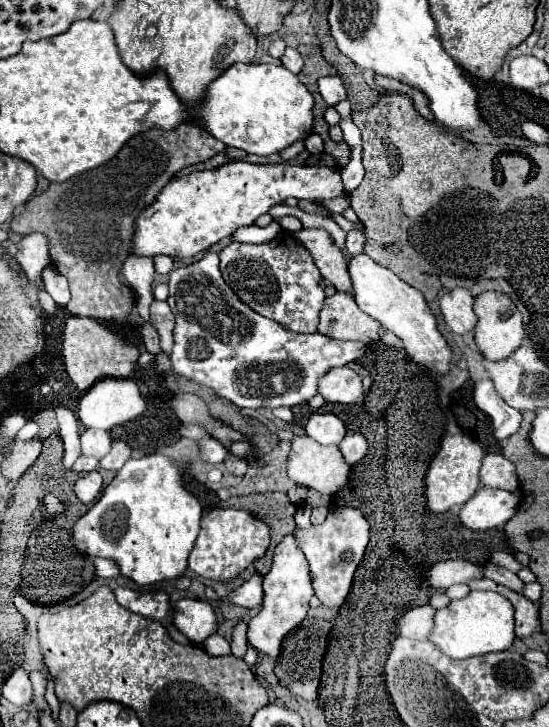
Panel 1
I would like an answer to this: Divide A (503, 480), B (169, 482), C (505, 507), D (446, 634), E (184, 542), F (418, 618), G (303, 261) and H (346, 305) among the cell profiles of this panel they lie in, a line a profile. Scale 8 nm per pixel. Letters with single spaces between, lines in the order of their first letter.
A
B E
C
D
F
G
H

